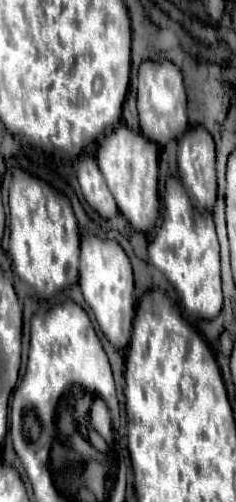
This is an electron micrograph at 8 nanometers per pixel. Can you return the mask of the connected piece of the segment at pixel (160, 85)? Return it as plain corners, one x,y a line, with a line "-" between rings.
170,61
162,63
142,63
138,71
138,117
140,133
148,135
158,147
166,147
168,141
180,139
188,129
186,117
186,91
182,83
182,73

